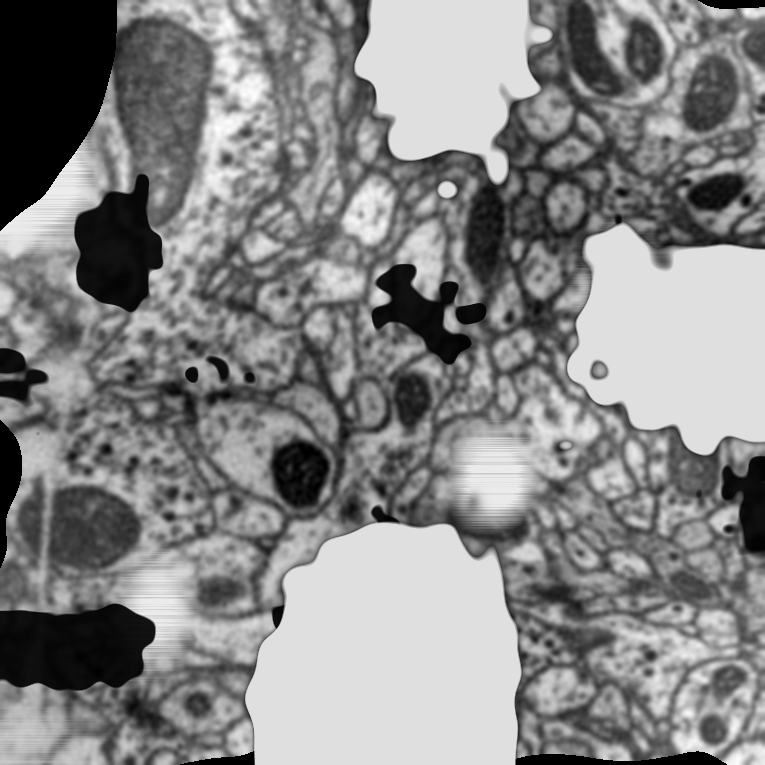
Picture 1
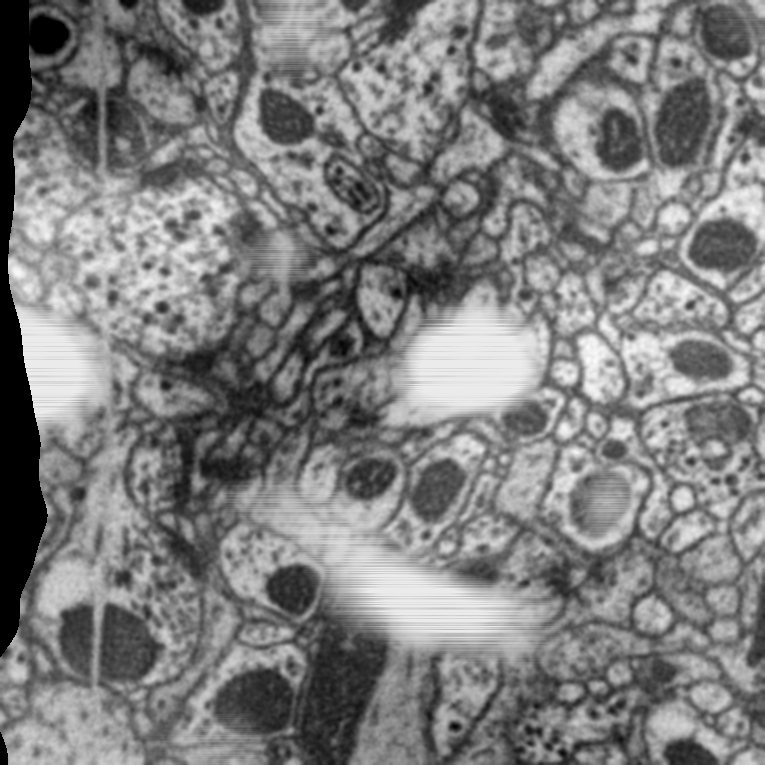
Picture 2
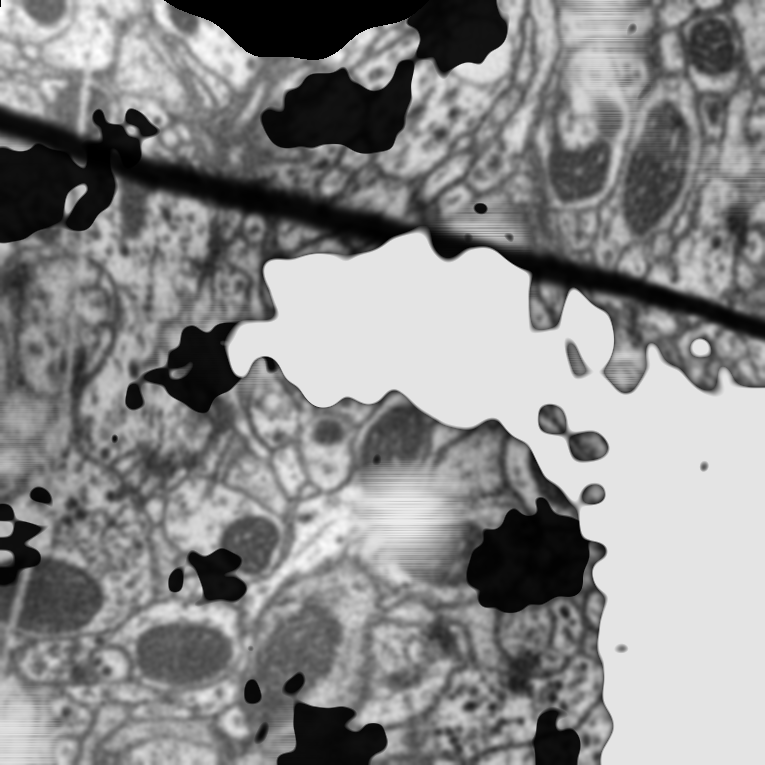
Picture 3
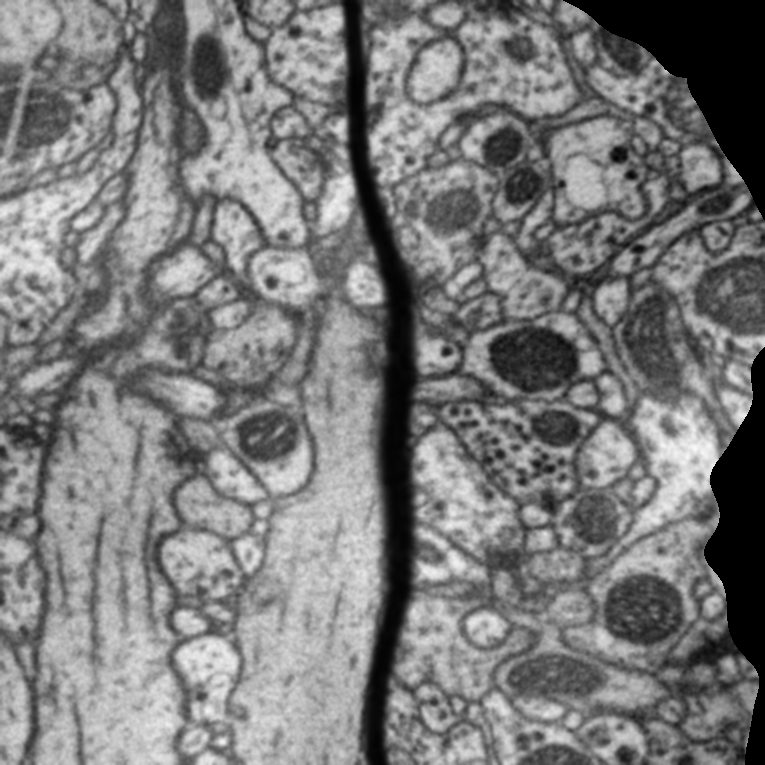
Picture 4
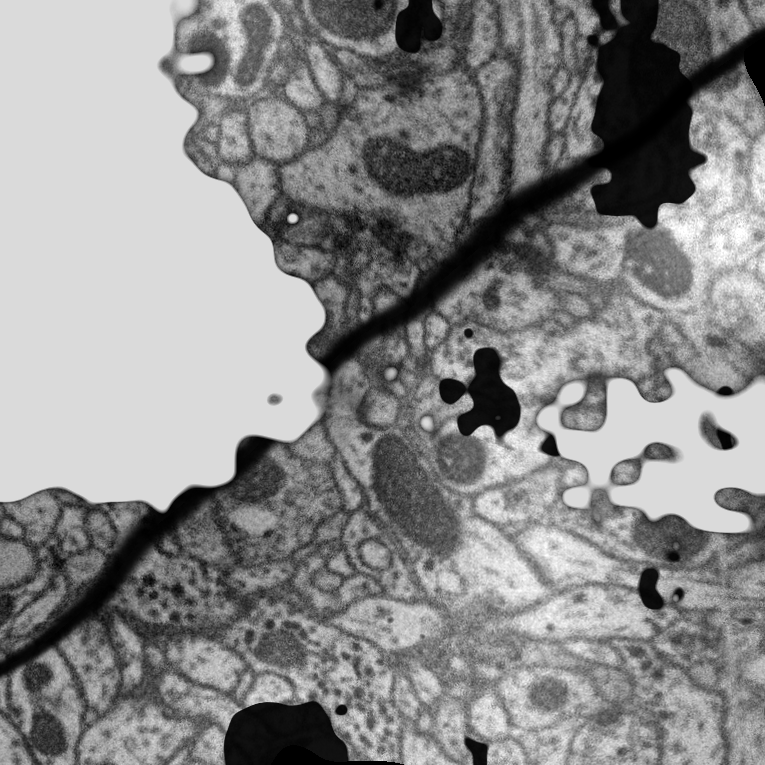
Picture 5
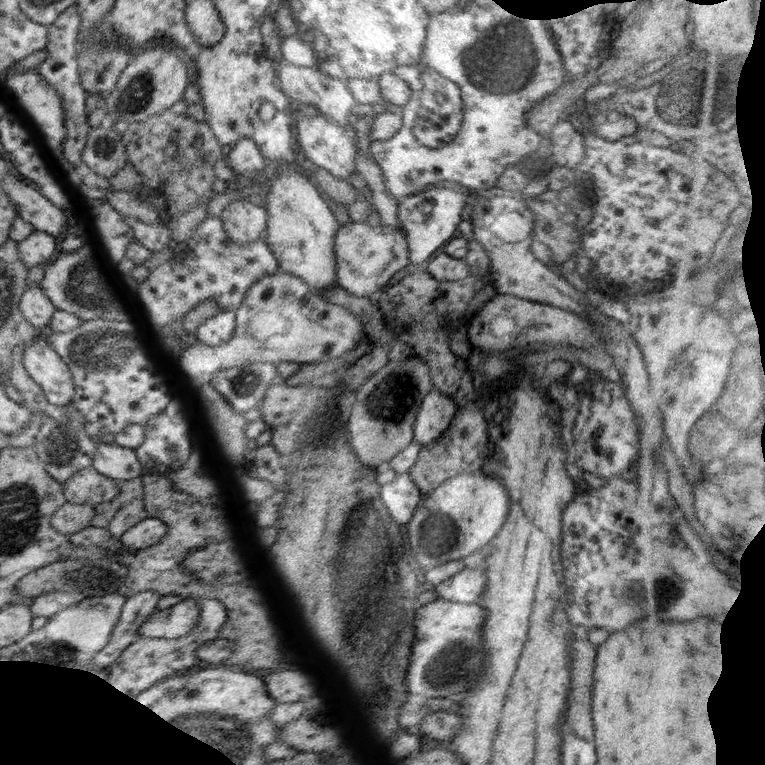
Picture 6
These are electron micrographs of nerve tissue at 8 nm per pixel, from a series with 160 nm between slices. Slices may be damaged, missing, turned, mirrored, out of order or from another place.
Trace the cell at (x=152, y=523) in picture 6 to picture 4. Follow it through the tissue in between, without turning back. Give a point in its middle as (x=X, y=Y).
(x=484, y=627)

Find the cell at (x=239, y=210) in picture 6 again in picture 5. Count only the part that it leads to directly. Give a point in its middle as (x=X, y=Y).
(x=276, y=129)

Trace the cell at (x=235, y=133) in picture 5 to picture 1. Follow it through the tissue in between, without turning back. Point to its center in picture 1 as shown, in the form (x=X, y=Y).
(x=572, y=153)

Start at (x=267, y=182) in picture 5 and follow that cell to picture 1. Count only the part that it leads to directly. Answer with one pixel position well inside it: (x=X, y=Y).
(x=566, y=204)

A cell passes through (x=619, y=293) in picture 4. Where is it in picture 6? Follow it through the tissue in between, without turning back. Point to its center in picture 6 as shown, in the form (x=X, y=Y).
(x=36, y=249)

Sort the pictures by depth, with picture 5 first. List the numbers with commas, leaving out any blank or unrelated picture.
5, 1, 3, 2, 6, 4

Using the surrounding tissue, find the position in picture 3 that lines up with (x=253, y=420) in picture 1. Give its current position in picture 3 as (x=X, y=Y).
(x=206, y=504)

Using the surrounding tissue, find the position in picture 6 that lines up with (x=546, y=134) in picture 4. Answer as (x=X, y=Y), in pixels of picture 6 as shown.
(x=89, y=92)

